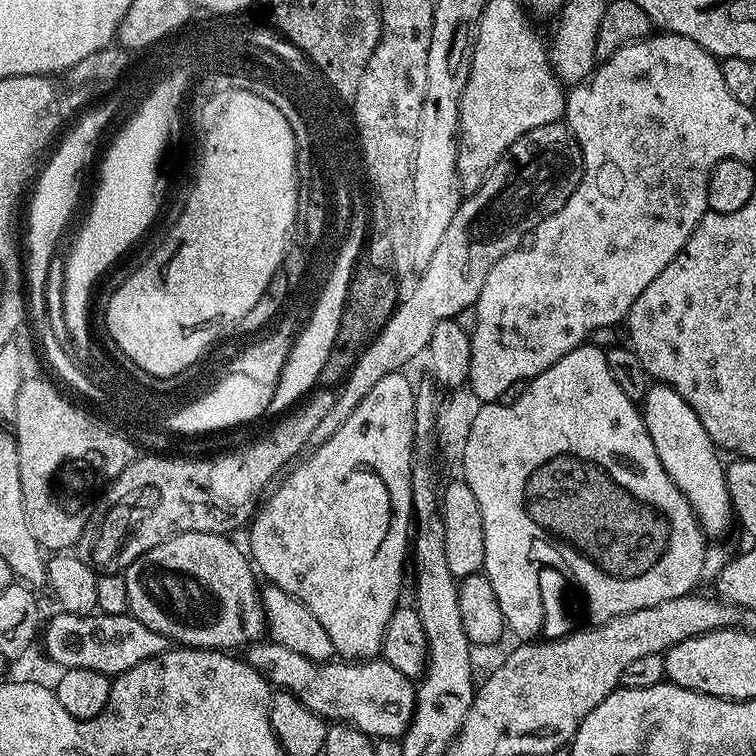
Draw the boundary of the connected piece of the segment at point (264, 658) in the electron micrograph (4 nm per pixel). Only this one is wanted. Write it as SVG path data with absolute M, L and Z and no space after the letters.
M257 642L247 649L246 659L273 685L299 697L308 708L332 722L347 722L373 738L400 738L416 713L418 688L406 675L383 658L363 662L321 662L303 656L279 642Z

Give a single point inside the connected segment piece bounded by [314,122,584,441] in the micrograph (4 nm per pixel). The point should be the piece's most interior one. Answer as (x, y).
(535, 178)

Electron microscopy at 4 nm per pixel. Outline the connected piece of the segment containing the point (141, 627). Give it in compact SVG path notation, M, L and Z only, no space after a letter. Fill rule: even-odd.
M57 611L57 616L47 621L42 632L42 648L56 663L69 668L85 668L105 672L109 678L146 662L161 650L169 647L167 636L161 636L150 626L146 626L132 614L109 616L89 614L76 616L72 612ZM52 620L52 621L51 621ZM44 640L44 642L43 642Z

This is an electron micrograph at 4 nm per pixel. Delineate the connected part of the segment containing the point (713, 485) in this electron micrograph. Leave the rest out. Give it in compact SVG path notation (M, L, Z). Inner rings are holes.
M663 382L651 385L642 401L642 415L662 466L695 510L700 527L709 537L722 535L732 522L734 524L734 501L728 488L725 461L720 461L721 453L706 426L702 426L690 402L686 402L678 390Z

